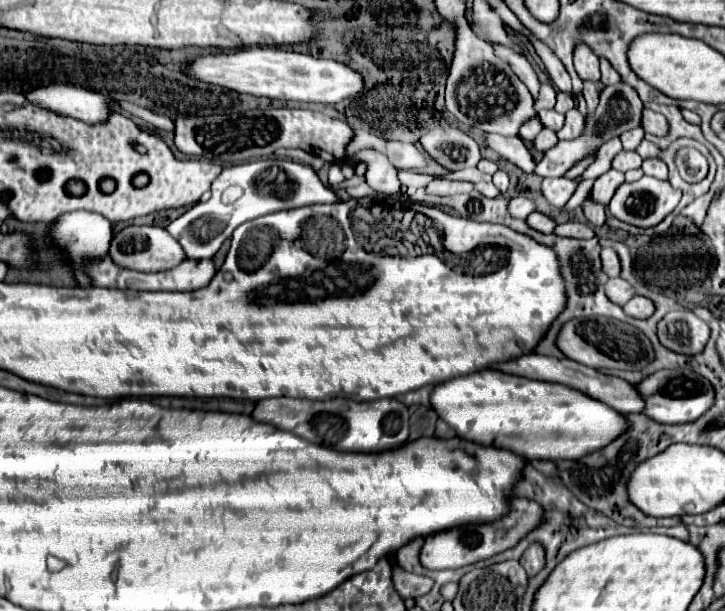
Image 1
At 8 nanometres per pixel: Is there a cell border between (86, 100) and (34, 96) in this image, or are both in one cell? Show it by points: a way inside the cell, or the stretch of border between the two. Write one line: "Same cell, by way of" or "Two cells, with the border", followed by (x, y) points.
Same cell, by way of (60, 99)

